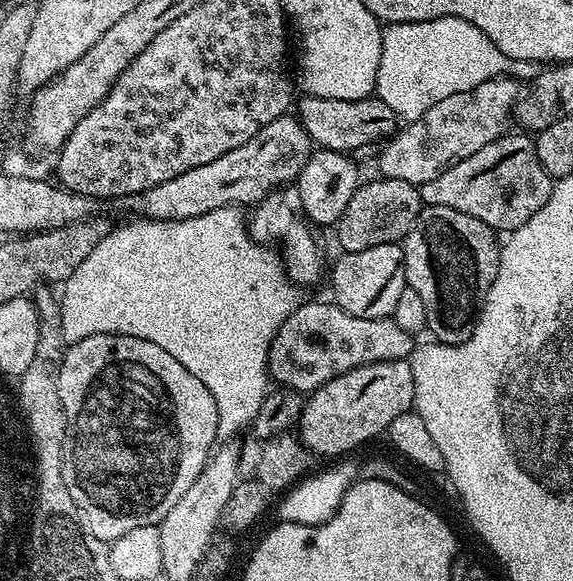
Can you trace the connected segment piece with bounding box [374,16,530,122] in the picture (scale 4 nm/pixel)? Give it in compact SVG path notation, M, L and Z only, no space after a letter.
M443 16L426 22L402 22L401 24L384 24L382 28L382 62L378 62L378 78L376 79L375 99L386 102L390 110L404 122L422 118L430 106L442 102L442 98L450 98L450 94L462 94L466 90L474 90L474 86L482 86L487 80L504 78L521 78L530 68L527 60L511 60L478 26L466 22L462 18Z

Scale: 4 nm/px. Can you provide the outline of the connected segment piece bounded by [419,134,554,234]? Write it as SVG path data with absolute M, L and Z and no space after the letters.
M505 134L482 146L478 154L470 154L470 158L462 158L454 162L438 178L430 178L430 182L419 185L420 199L425 205L450 206L450 210L462 210L462 214L470 214L470 218L478 218L486 222L500 234L512 232L522 226L546 202L552 193L553 177L538 162L536 141L531 135L511 136Z

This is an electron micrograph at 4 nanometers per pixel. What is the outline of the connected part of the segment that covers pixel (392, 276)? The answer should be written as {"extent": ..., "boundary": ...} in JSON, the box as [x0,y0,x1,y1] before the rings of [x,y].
{"extent":[331,244,406,319],"boundary":[[[383,244],[370,246],[370,250],[345,252],[337,257],[332,268],[331,299],[335,304],[346,310],[346,314],[354,314],[354,318],[389,319],[406,287],[403,247],[400,244]]]}

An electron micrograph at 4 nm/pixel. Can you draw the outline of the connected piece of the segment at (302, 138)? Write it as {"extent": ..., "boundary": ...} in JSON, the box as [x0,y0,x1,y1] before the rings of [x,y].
{"extent":[122,114,313,220],"boundary":[[[285,114],[258,130],[250,142],[242,142],[242,146],[234,146],[234,150],[222,154],[222,158],[214,158],[206,166],[194,166],[194,170],[186,170],[186,174],[178,174],[178,178],[170,178],[170,182],[162,182],[145,192],[125,196],[122,204],[140,208],[139,215],[149,220],[185,220],[225,206],[255,206],[283,184],[291,185],[313,151],[312,139],[303,124],[295,115]]]}

